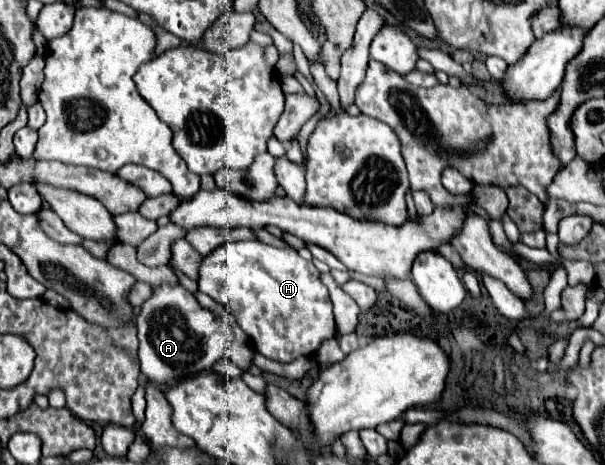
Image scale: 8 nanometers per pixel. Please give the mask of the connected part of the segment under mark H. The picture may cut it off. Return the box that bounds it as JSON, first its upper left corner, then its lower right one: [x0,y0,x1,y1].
[198,240,336,364]

